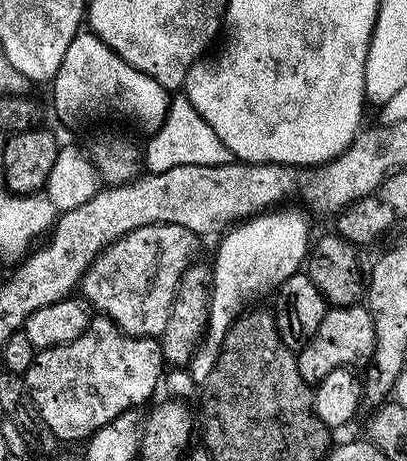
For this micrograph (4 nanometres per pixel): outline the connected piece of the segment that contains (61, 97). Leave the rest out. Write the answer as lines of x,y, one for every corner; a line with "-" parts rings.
82,31
71,39
63,63
54,75
53,109
65,125
93,121
104,113
117,113
121,121
130,121
145,135
153,135
165,121
171,104
170,90
164,89
151,75
127,63
114,49
92,31

